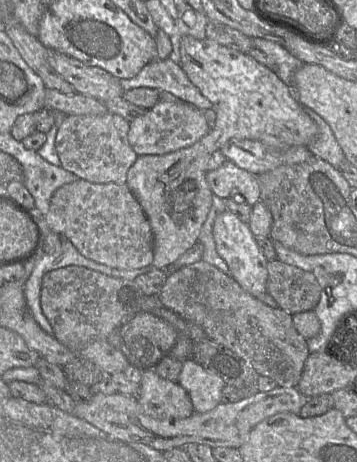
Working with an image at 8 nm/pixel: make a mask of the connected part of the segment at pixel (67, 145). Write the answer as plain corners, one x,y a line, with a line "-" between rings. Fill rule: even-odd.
110,112
99,116
66,116
55,139
60,166
90,183
126,183
127,172
138,157
128,141
129,124
123,117

